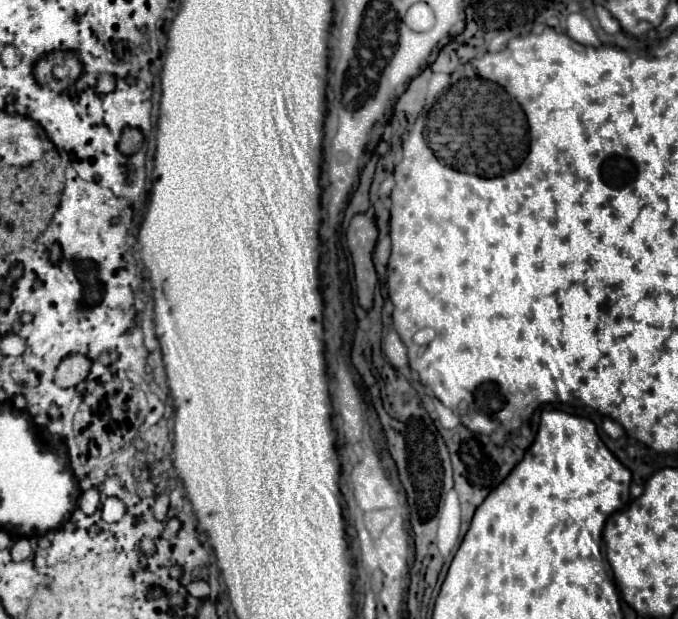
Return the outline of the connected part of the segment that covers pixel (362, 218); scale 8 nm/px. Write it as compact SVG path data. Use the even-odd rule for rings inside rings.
M354 215L354 219L350 221L350 227L346 231L346 239L348 239L352 263L354 263L358 303L362 309L372 307L374 287L378 283L378 275L372 265L376 237L378 237L378 229L376 229L374 219L370 219L366 215Z

